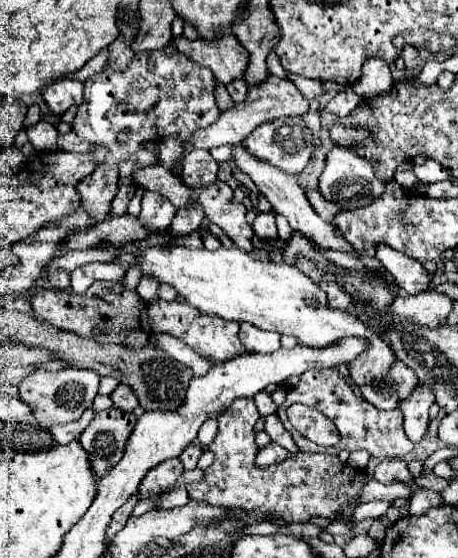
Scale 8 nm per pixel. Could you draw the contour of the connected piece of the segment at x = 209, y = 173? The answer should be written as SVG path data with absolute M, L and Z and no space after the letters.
M194 150L194 154L188 154L184 158L184 170L182 170L182 180L192 186L192 188L202 188L206 182L216 178L216 162L210 158L206 150Z

